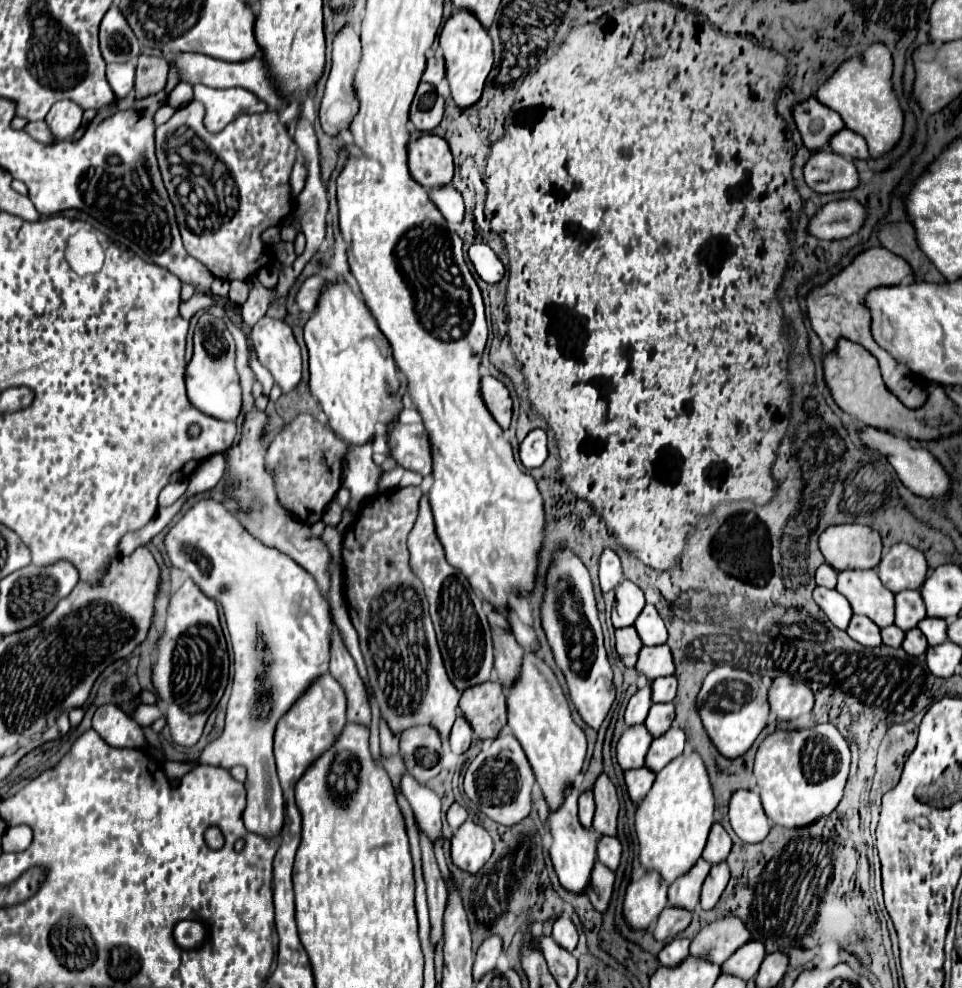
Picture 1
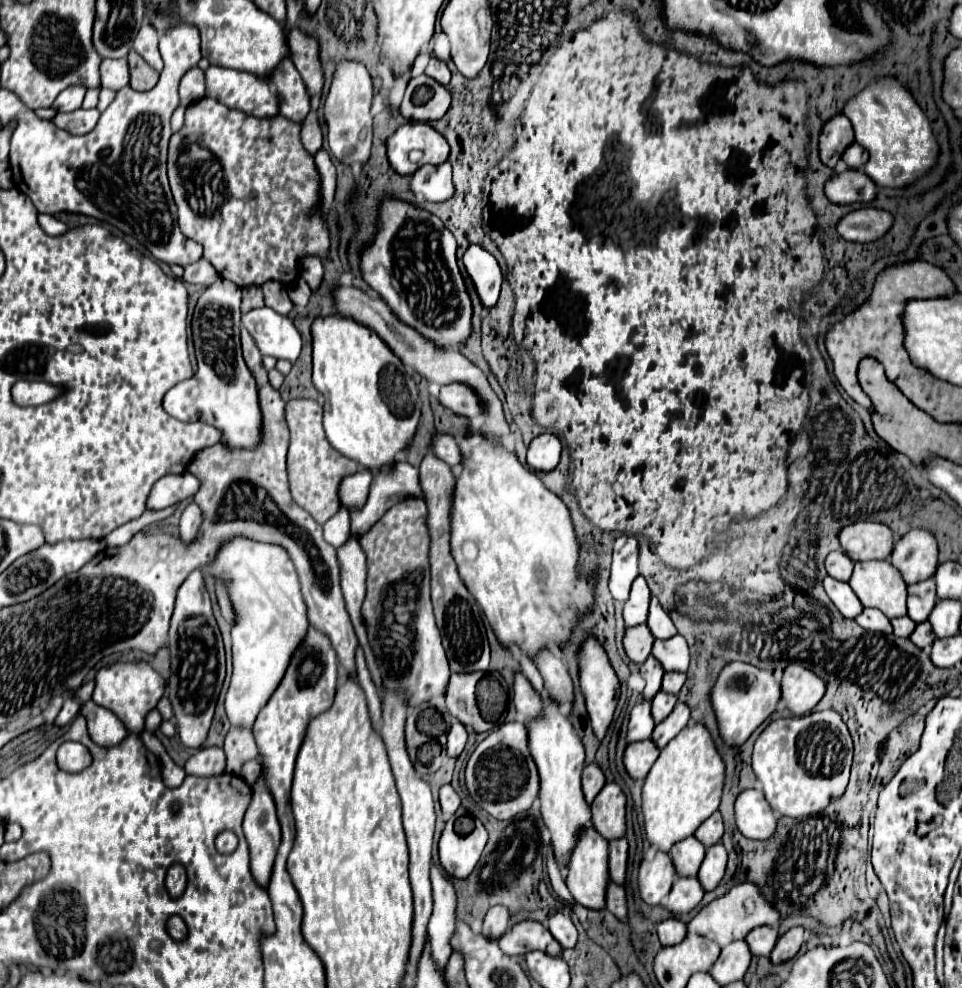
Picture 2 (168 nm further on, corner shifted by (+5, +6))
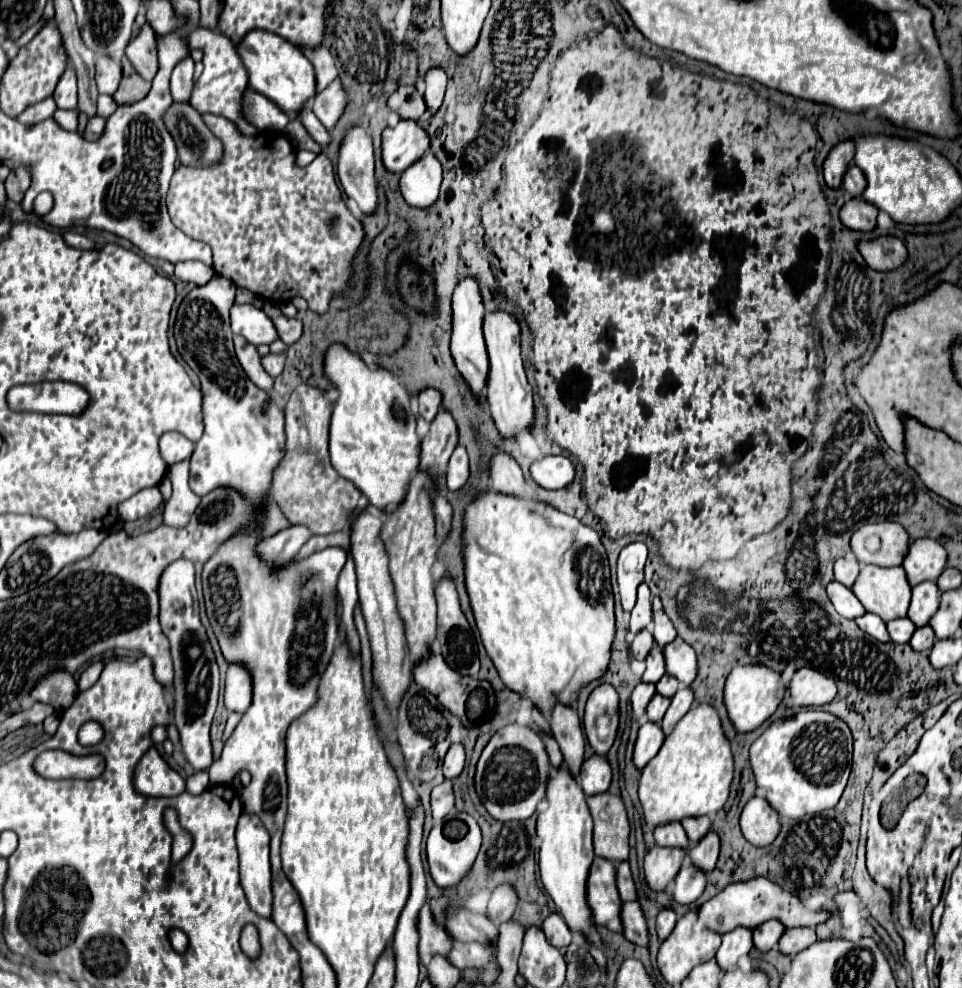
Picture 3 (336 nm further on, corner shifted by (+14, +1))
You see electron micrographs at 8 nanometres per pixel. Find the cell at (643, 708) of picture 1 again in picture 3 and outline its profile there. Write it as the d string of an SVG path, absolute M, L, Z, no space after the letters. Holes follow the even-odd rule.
M655 643L655 645L653 645L653 649L649 651L649 655L647 655L645 663L647 663L647 669L645 669L645 673L643 673L641 681L643 681L643 683L657 683L657 681L663 677L663 673L665 673L663 651L661 651L661 647L659 647L657 643Z

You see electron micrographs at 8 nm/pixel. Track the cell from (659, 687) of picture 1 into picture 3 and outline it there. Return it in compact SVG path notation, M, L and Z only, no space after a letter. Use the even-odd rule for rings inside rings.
M663 675L659 681L657 681L657 693L659 695L663 695L663 697L673 697L675 695L675 691L679 689L679 681L675 679L675 677L671 677L671 675Z

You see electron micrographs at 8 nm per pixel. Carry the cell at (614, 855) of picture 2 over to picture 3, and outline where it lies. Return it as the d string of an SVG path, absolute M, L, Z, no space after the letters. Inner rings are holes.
M627 861L617 863L617 889L619 889L621 901L635 901L637 895L635 895L635 885L633 885L633 877Z

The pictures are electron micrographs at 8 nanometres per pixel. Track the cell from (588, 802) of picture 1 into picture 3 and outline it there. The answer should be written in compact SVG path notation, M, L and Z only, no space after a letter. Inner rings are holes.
M593 755L591 759L587 759L581 767L579 783L581 783L581 789L587 797L605 793L611 783L611 767L605 761L605 757Z

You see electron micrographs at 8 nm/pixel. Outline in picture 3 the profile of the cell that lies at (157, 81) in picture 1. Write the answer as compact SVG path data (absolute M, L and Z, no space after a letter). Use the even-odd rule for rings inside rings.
M123 57L123 79L119 89L115 91L113 99L121 105L121 103L135 103L139 99L143 99L151 89L151 83L145 81L129 63L127 57Z

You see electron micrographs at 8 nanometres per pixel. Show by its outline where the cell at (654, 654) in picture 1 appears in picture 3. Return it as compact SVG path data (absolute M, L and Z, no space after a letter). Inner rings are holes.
M677 637L663 649L665 649L667 675L677 677L681 685L689 685L697 675L697 657L693 647L687 645L681 637Z

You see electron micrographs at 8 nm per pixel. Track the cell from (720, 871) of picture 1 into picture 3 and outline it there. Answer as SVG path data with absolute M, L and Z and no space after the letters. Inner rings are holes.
M713 831L707 833L697 845L689 849L689 857L691 863L697 865L697 869L701 869L703 873L711 873L719 857L719 837Z

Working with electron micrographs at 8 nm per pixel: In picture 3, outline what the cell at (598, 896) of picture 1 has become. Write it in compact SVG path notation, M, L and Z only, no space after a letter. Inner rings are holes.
M627 901L621 905L621 925L625 939L629 939L635 945L647 947L647 923L639 903Z

